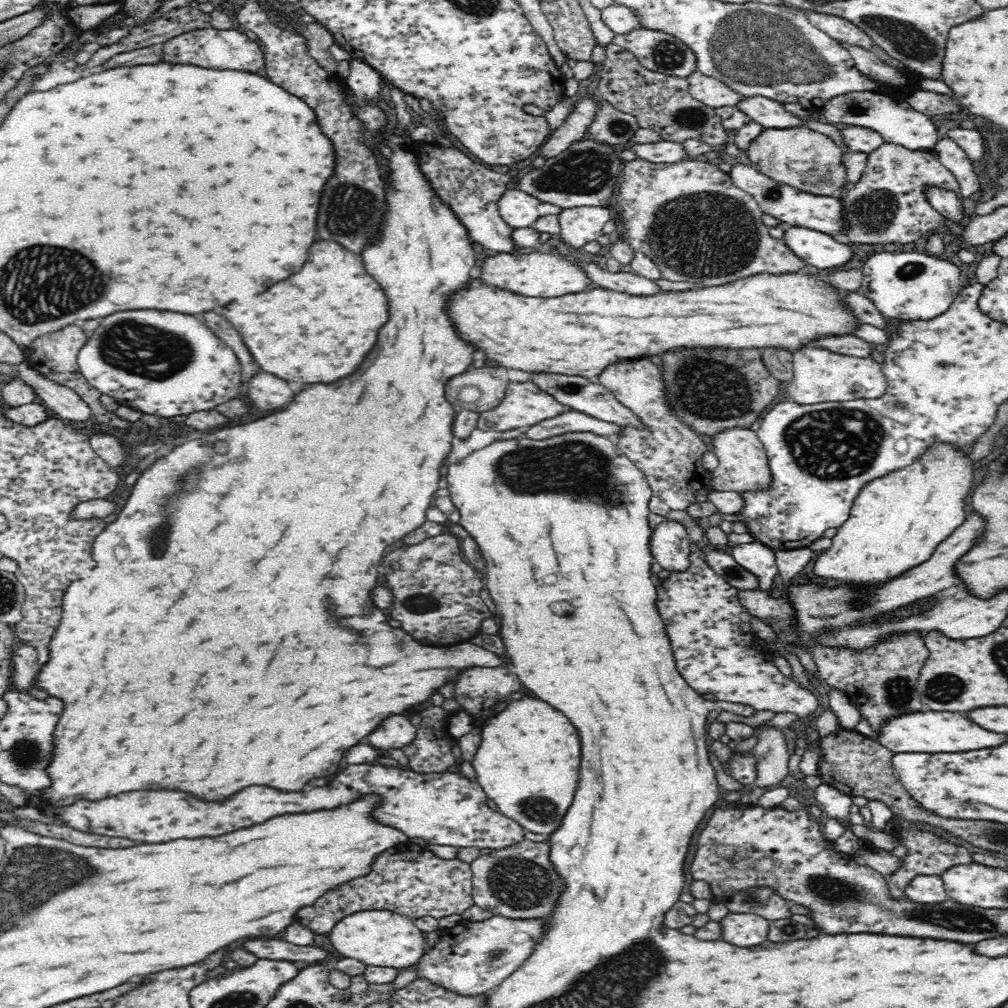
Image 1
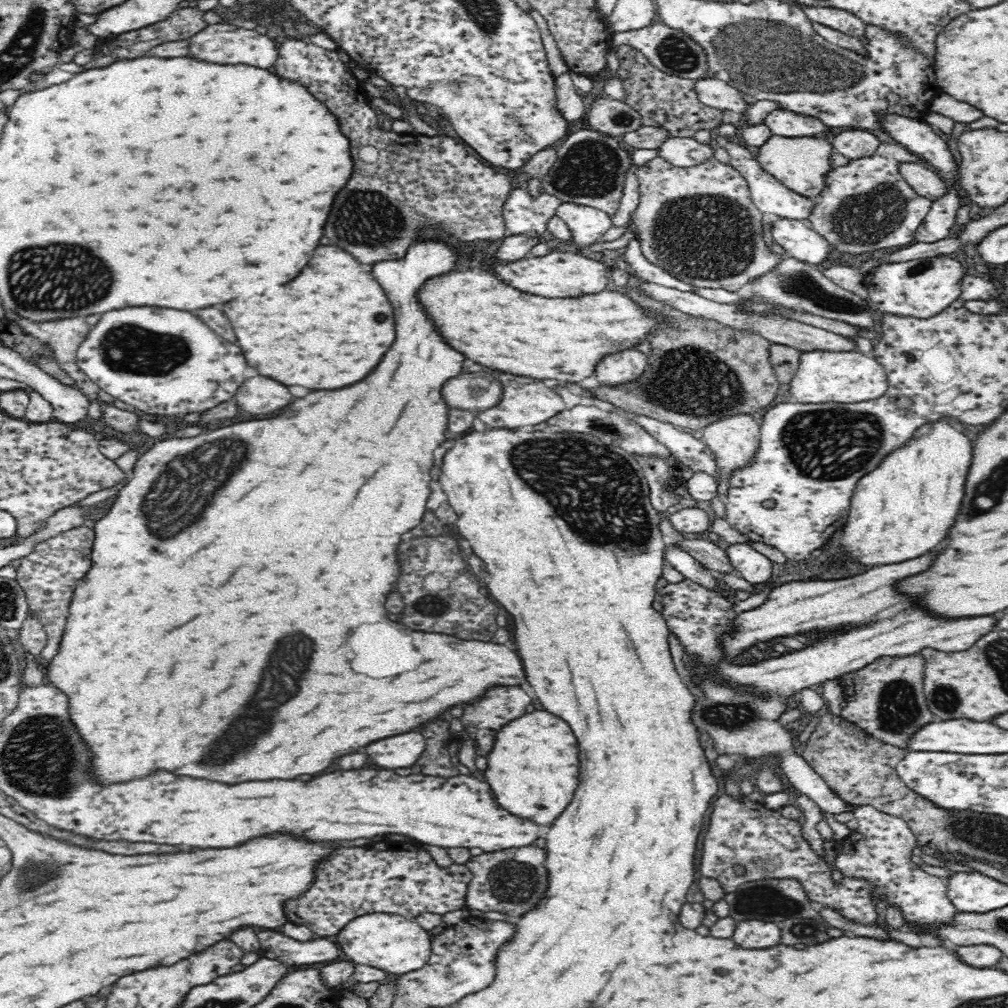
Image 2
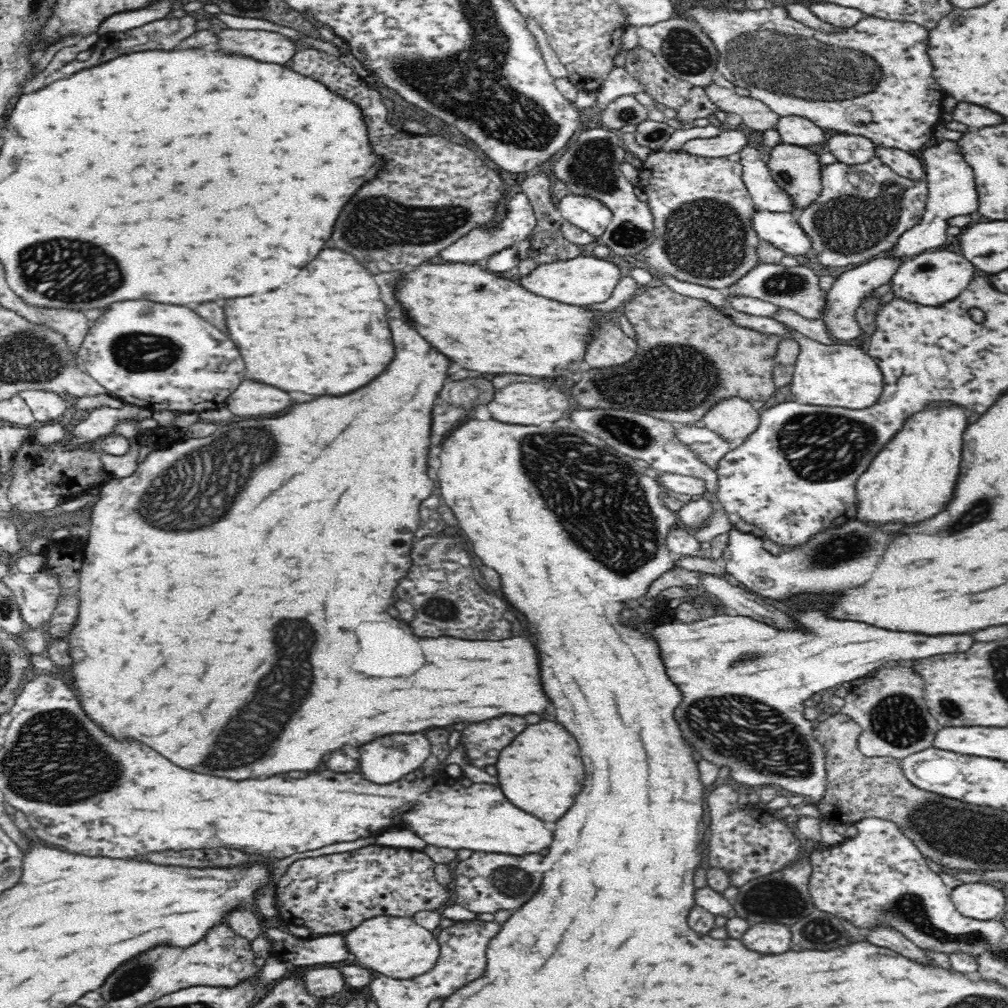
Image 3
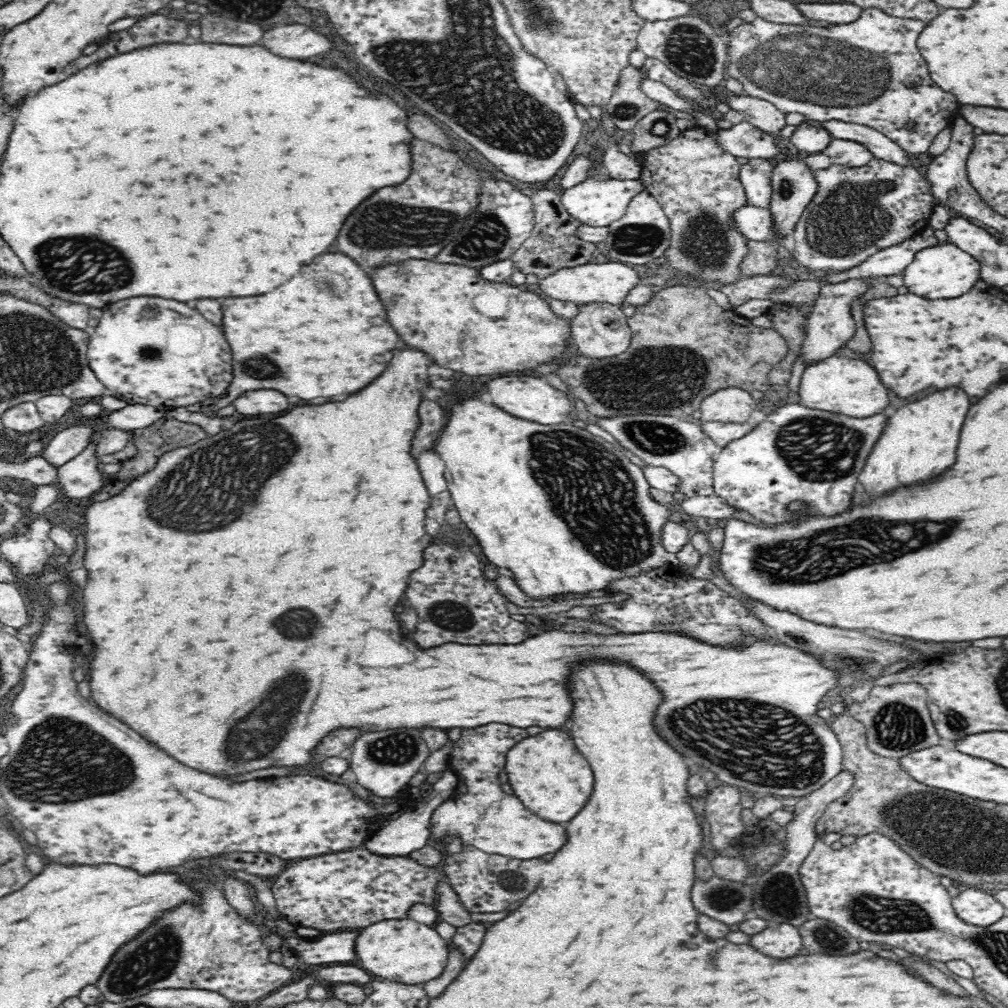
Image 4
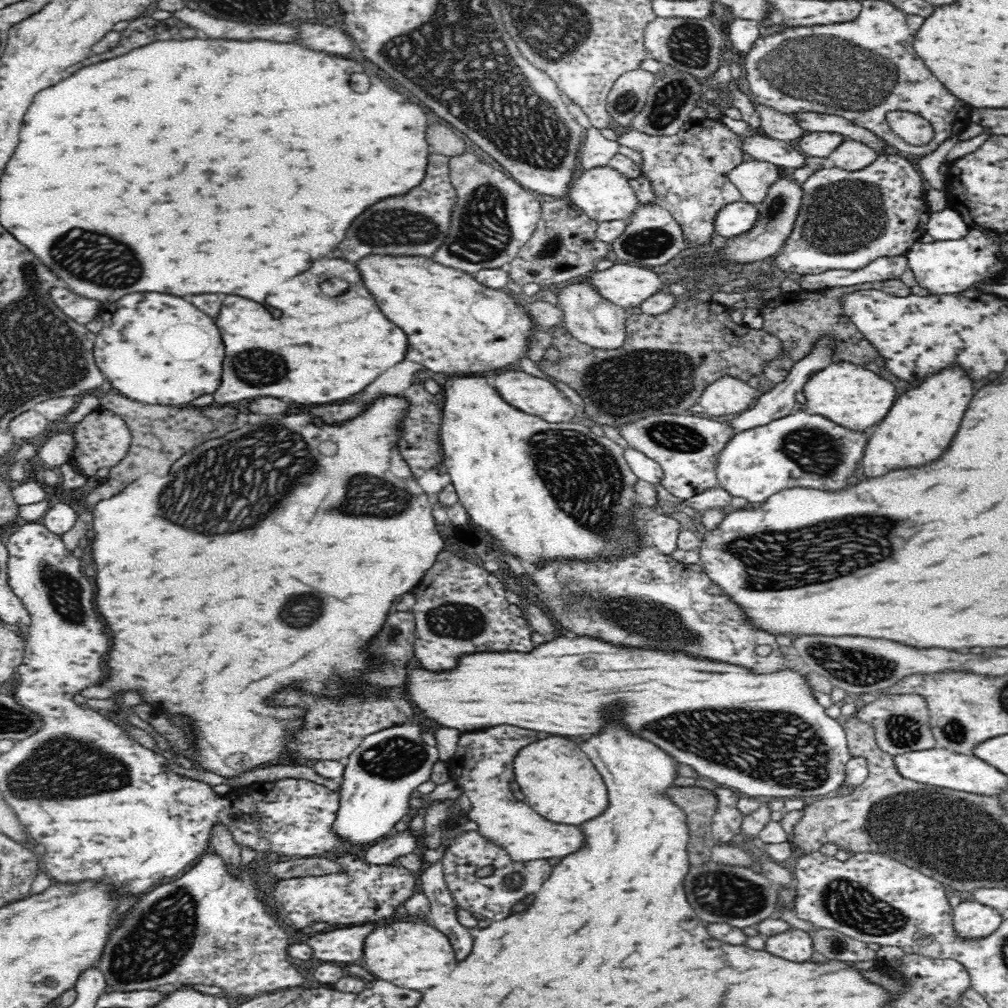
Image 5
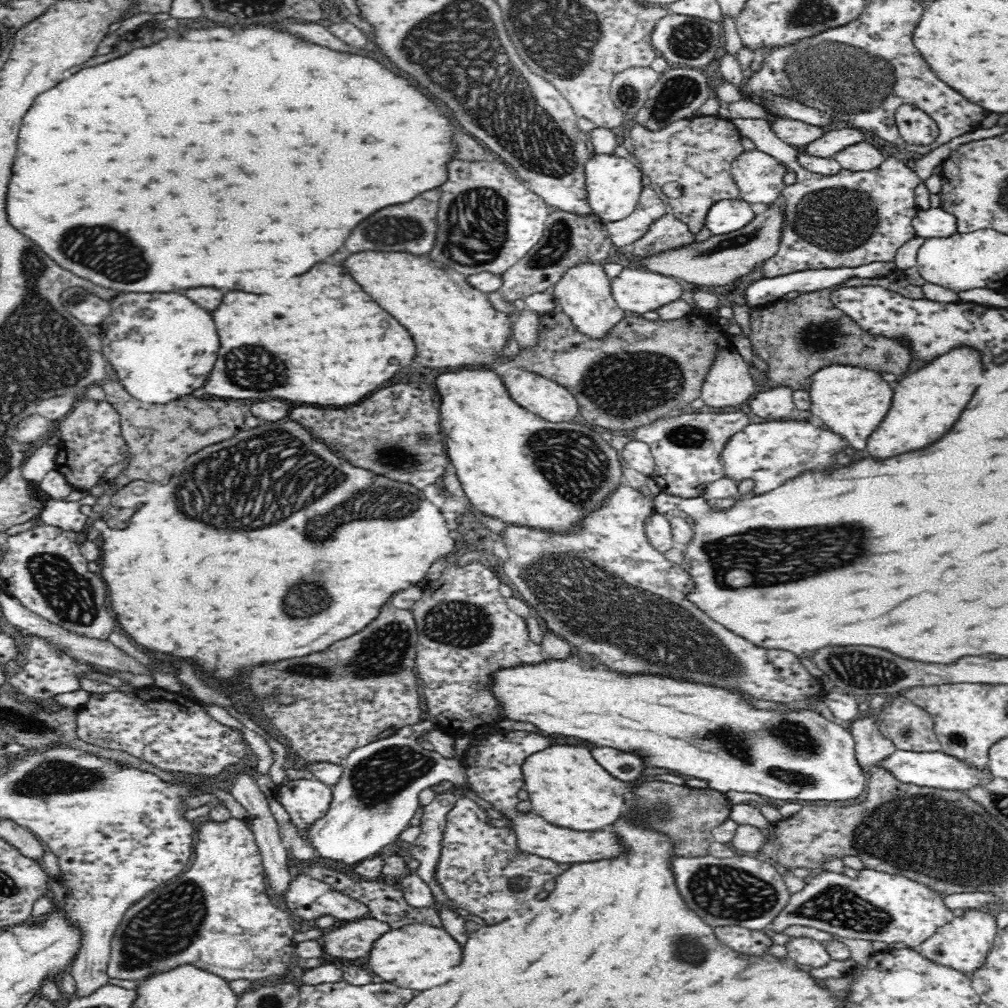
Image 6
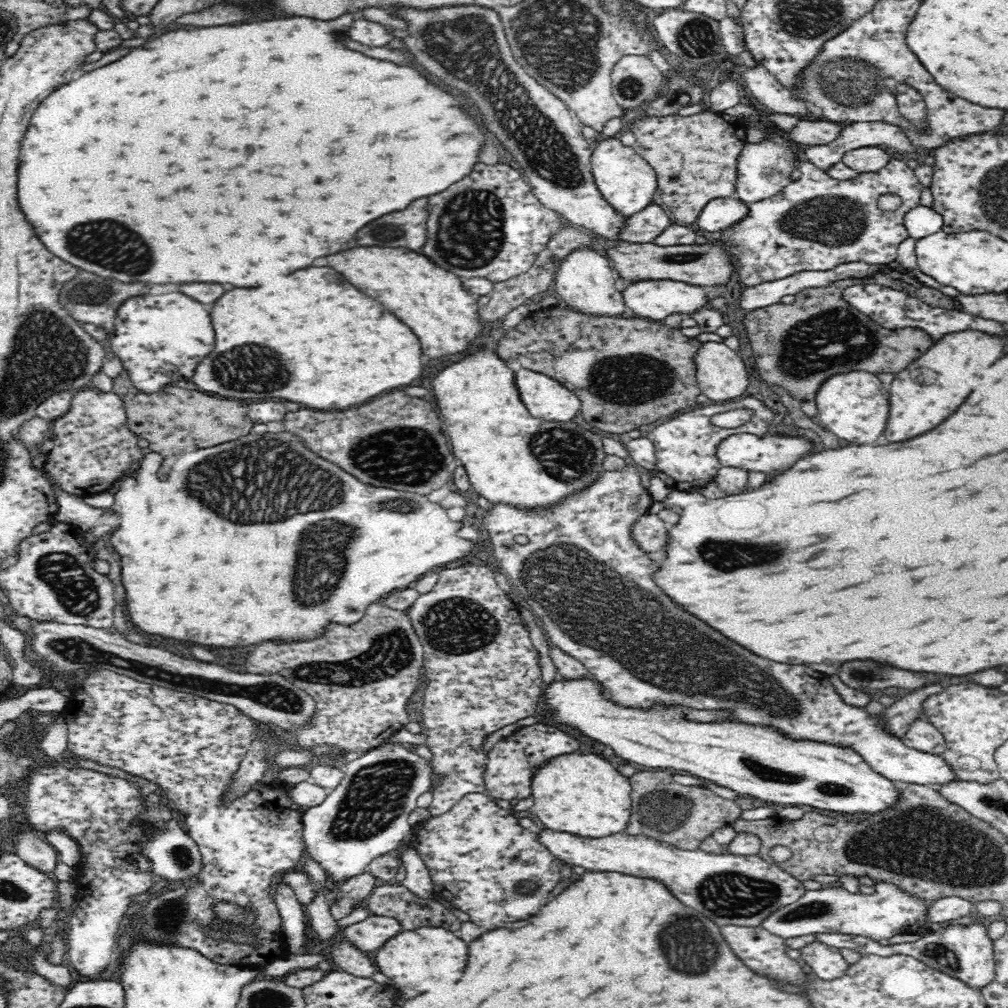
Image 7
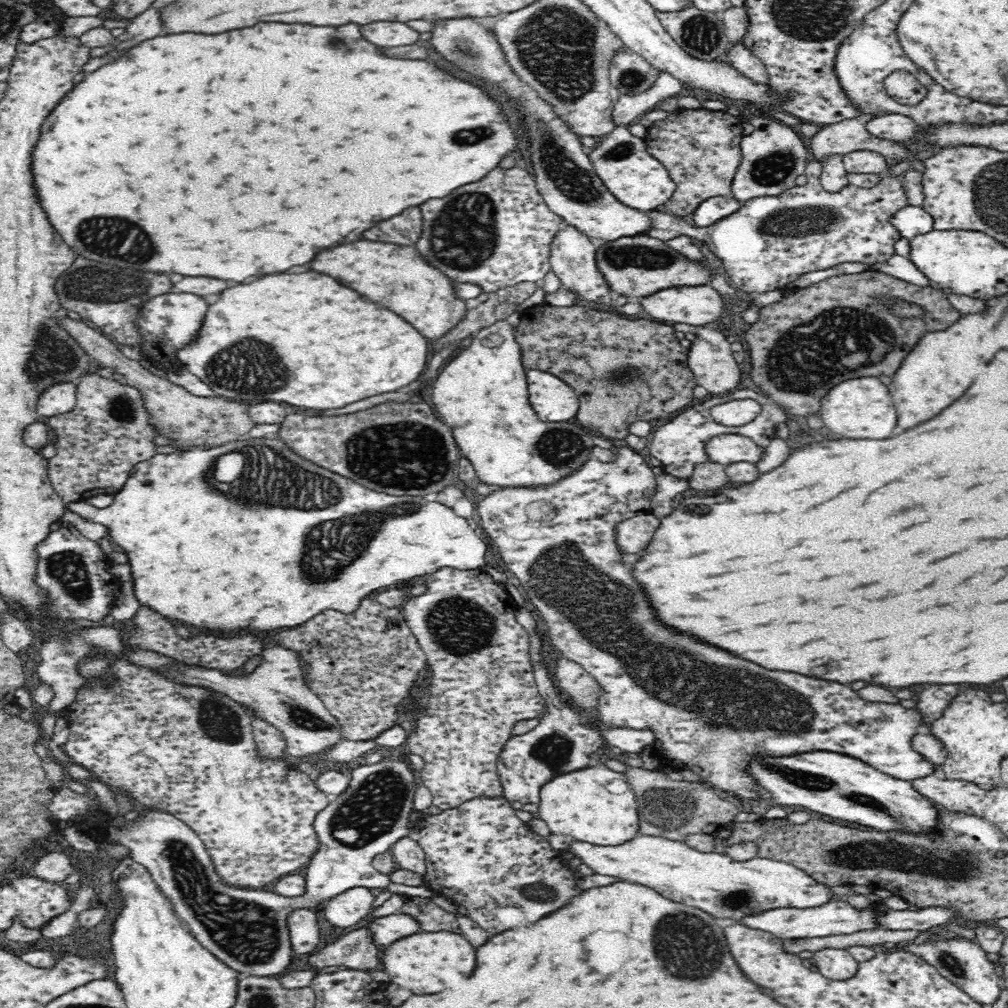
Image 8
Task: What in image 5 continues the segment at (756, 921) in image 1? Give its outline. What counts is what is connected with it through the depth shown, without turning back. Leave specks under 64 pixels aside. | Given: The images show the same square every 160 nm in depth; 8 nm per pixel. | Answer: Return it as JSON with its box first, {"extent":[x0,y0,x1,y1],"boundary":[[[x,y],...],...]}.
{"extent":[765,929,814,964],"boundary":[[[799,929],[768,936],[765,944],[768,944],[768,952],[772,952],[774,956],[782,956],[786,960],[800,962],[800,964],[812,960],[814,956],[814,943],[810,932]]]}

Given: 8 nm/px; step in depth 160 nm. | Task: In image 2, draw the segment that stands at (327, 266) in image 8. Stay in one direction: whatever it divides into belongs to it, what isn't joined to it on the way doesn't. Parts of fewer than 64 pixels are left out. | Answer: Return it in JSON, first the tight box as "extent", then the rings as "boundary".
{"extent":[415,268,661,382],"boundary":[[[468,268],[468,270],[450,270],[450,272],[439,274],[438,276],[430,277],[426,282],[423,282],[415,292],[415,298],[419,302],[419,306],[424,308],[430,324],[436,328],[436,332],[440,334],[440,338],[456,352],[464,354],[464,358],[492,368],[492,370],[500,370],[500,372],[512,372],[516,376],[530,376],[530,378],[538,378],[538,380],[564,380],[564,382],[580,382],[582,378],[590,376],[594,372],[594,364],[598,362],[598,356],[602,356],[602,352],[616,352],[618,348],[632,348],[634,344],[638,344],[642,338],[642,334],[648,334],[648,329],[653,327],[661,318],[651,318],[651,316],[644,316],[643,312],[634,308],[635,304],[630,300],[630,297],[624,291],[617,289],[607,289],[598,294],[590,294],[582,296],[581,298],[566,298],[566,300],[550,300],[544,296],[532,296],[528,292],[522,292],[517,288],[512,288],[512,285],[502,281],[500,277],[480,270],[480,268]]]}

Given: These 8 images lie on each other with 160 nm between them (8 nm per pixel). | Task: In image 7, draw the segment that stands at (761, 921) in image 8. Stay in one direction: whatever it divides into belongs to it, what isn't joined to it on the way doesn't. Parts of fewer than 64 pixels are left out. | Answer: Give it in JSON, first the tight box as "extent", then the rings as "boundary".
{"extent":[761,882,930,941],"boundary":[[[875,882],[875,892],[864,894],[861,892],[852,893],[840,885],[823,885],[817,890],[808,890],[802,899],[792,904],[778,908],[771,912],[762,922],[761,927],[783,939],[796,938],[796,936],[808,936],[809,934],[842,934],[858,935],[878,941],[882,938],[890,939],[898,933],[926,933],[930,922],[923,920],[923,914],[928,906],[918,898],[911,898],[909,894],[899,890],[898,887],[887,882]]]}

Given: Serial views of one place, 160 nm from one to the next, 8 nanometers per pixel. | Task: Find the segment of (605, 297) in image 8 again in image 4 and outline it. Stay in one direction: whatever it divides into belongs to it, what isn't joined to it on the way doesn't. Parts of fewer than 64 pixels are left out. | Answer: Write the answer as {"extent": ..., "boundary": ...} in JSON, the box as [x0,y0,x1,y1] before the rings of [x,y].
{"extent":[569,302,631,358],"boundary":[[[587,302],[578,305],[578,314],[569,320],[571,344],[578,346],[582,355],[592,358],[616,356],[624,352],[631,342],[631,330],[622,306],[603,302]]]}

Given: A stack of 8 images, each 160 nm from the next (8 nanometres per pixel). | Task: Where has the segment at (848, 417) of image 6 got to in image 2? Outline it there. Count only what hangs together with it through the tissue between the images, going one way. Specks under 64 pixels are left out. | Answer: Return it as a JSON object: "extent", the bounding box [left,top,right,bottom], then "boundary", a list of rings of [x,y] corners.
{"extent":[789,349,889,404],"boundary":[[[857,349],[804,351],[800,356],[798,370],[794,373],[789,385],[792,401],[802,402],[802,404],[820,404],[820,402],[858,404],[858,402],[880,398],[889,387],[884,367],[873,355],[862,354]]]}

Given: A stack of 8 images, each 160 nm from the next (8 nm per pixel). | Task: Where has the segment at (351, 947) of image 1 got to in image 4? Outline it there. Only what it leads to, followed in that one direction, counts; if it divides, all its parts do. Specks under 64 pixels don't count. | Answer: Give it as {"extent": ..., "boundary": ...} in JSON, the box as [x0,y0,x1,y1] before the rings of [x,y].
{"extent":[356,918,449,986],"boundary":[[[408,918],[402,920],[382,920],[360,932],[356,942],[358,960],[364,970],[393,982],[410,986],[430,982],[438,978],[446,968],[449,948],[438,931],[430,925]]]}

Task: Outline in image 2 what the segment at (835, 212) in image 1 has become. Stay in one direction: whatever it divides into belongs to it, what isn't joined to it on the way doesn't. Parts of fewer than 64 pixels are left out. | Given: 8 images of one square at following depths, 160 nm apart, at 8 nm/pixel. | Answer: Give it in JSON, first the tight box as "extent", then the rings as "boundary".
{"extent":[716,135,815,221],"boundary":[[[720,135],[716,138],[716,144],[728,152],[730,164],[734,165],[734,168],[742,173],[742,176],[744,176],[748,183],[754,207],[760,210],[766,218],[780,217],[790,220],[806,221],[808,216],[810,216],[810,212],[812,212],[812,205],[815,203],[814,200],[800,196],[797,192],[784,186],[774,175],[766,172],[766,169],[762,168],[760,161],[758,161],[756,156],[747,147],[740,146],[738,142],[732,142],[732,140]]]}

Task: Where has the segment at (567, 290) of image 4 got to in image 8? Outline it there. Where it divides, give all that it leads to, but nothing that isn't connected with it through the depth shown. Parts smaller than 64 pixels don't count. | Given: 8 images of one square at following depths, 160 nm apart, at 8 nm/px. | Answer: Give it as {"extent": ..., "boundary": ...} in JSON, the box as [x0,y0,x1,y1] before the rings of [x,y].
{"extent":[635,284,726,326],"boundary":[[[710,284],[668,288],[668,290],[656,292],[654,296],[638,299],[635,302],[642,305],[645,317],[674,326],[681,324],[706,326],[706,324],[717,322],[724,315],[722,312],[726,310],[722,294],[714,290]]]}

